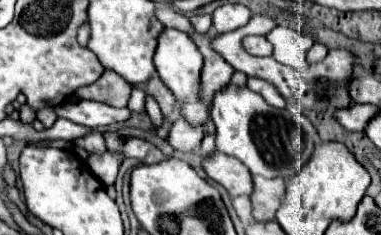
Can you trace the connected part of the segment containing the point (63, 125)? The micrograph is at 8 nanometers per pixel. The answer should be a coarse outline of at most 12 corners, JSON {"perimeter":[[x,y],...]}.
{"perimeter":[[56,119],[48,129],[52,139],[74,141],[90,129],[68,119]]}

